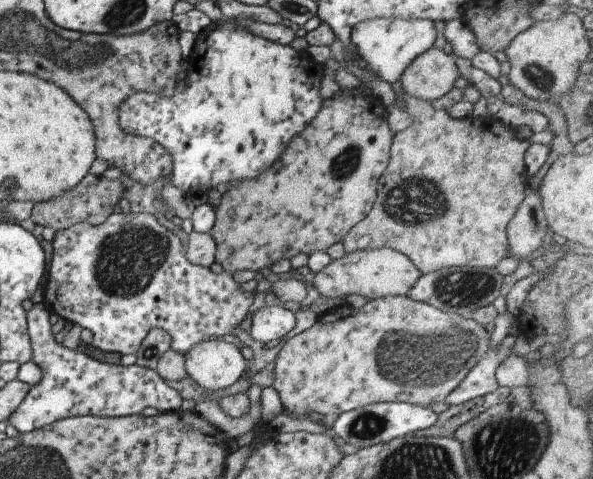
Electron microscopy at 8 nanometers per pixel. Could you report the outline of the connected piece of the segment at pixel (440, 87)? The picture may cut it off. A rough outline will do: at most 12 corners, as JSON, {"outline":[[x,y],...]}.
{"outline":[[431,45],[399,82],[406,98],[430,102],[458,77],[454,56]]}

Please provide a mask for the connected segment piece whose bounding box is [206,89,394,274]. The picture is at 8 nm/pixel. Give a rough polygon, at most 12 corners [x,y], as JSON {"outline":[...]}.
{"outline":[[352,89],[206,232],[226,273],[325,251],[370,210],[393,133]]}

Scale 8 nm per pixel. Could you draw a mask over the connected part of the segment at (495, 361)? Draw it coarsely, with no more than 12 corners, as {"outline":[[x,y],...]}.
{"outline":[[503,337],[442,401],[447,406],[493,392],[515,337]]}

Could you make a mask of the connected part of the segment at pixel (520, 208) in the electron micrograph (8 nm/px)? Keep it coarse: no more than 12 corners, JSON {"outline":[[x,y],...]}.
{"outline":[[527,189],[506,226],[509,255],[534,255],[546,227],[540,194]]}

